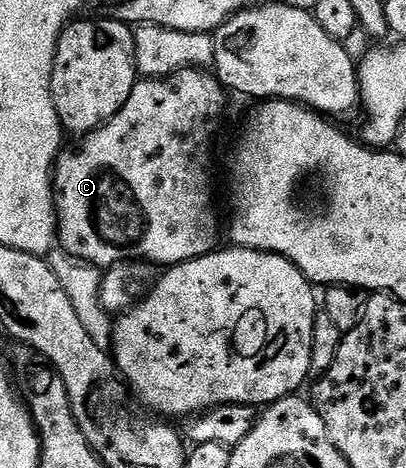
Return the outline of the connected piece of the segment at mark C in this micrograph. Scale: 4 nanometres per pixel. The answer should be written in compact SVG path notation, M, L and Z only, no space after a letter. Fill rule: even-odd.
M199 67L180 69L171 77L136 80L129 99L123 104L121 111L117 111L117 115L110 117L100 129L86 134L76 149L64 148L55 158L53 170L55 219L57 241L62 249L71 253L78 261L98 267L122 265L125 261L146 261L147 264L156 267L170 267L215 252L220 241L219 213L215 210L215 185L211 182L211 140L218 135L219 128L223 125L223 116L227 113L227 97L229 98L228 90L224 89L218 77Z

